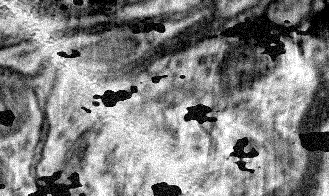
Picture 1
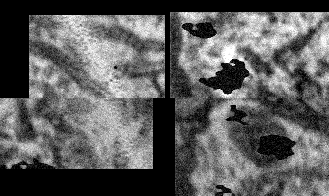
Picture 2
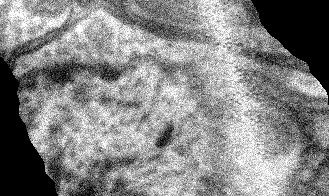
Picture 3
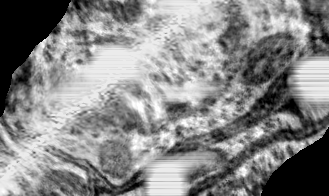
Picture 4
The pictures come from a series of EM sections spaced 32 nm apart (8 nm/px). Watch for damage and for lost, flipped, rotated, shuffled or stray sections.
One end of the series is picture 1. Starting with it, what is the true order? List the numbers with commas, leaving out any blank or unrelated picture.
1, 3, 4, 2

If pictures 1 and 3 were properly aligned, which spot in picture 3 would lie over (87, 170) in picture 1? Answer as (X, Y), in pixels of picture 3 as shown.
(52, 93)

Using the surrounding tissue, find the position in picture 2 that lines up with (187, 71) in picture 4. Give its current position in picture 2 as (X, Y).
(318, 19)

